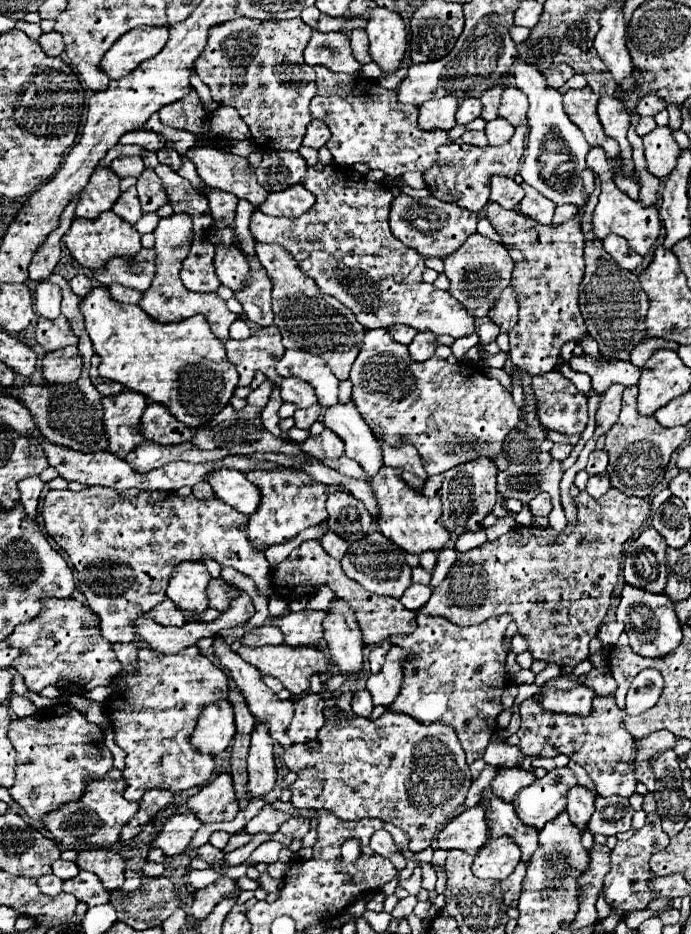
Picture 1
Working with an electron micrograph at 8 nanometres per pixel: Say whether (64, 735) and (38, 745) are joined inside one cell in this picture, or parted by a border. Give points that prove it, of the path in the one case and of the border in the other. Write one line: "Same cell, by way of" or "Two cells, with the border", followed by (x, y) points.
Same cell, by way of (50, 741)

